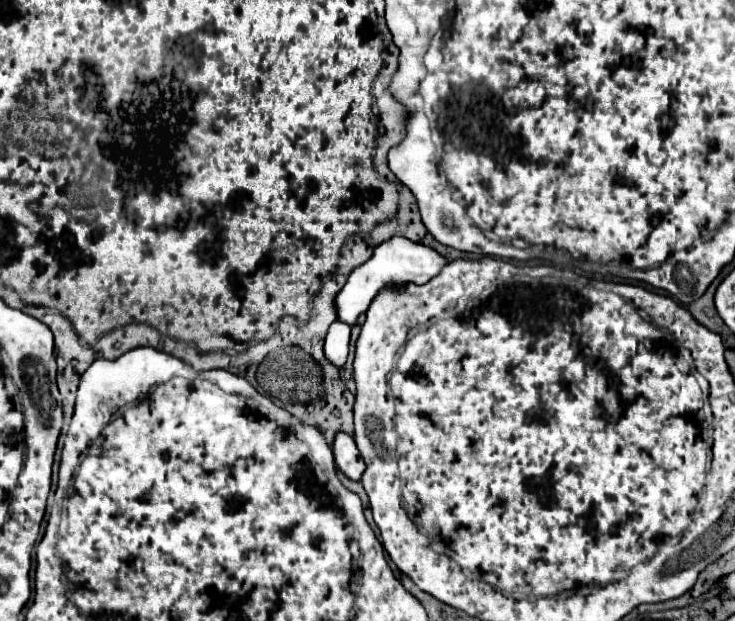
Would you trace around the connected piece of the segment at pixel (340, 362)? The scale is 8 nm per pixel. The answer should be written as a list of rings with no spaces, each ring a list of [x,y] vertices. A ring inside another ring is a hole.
[[[333,321],[325,337],[325,355],[333,365],[337,367],[345,365],[349,355],[349,339],[351,339],[351,325],[343,321]]]

